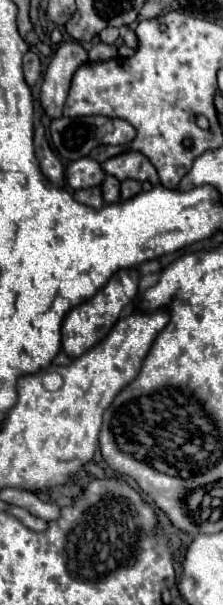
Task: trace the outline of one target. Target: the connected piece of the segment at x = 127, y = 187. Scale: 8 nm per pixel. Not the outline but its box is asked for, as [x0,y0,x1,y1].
[122,179,142,201]

